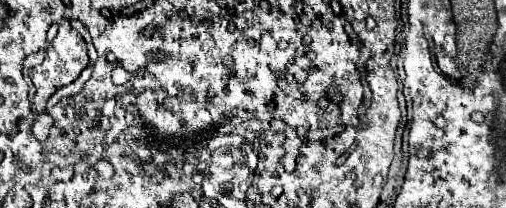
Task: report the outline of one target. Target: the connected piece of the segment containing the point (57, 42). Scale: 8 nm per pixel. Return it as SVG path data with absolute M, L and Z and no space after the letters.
M65 20L61 26L59 26L59 32L55 36L55 40L47 46L47 56L43 60L41 66L35 66L29 76L31 76L31 82L37 88L37 94L33 98L33 106L36 113L43 112L45 110L45 102L48 101L49 96L53 96L61 86L65 84L71 84L73 80L77 80L77 76L89 66L89 56L87 56L87 44L85 40L71 28L71 24Z

